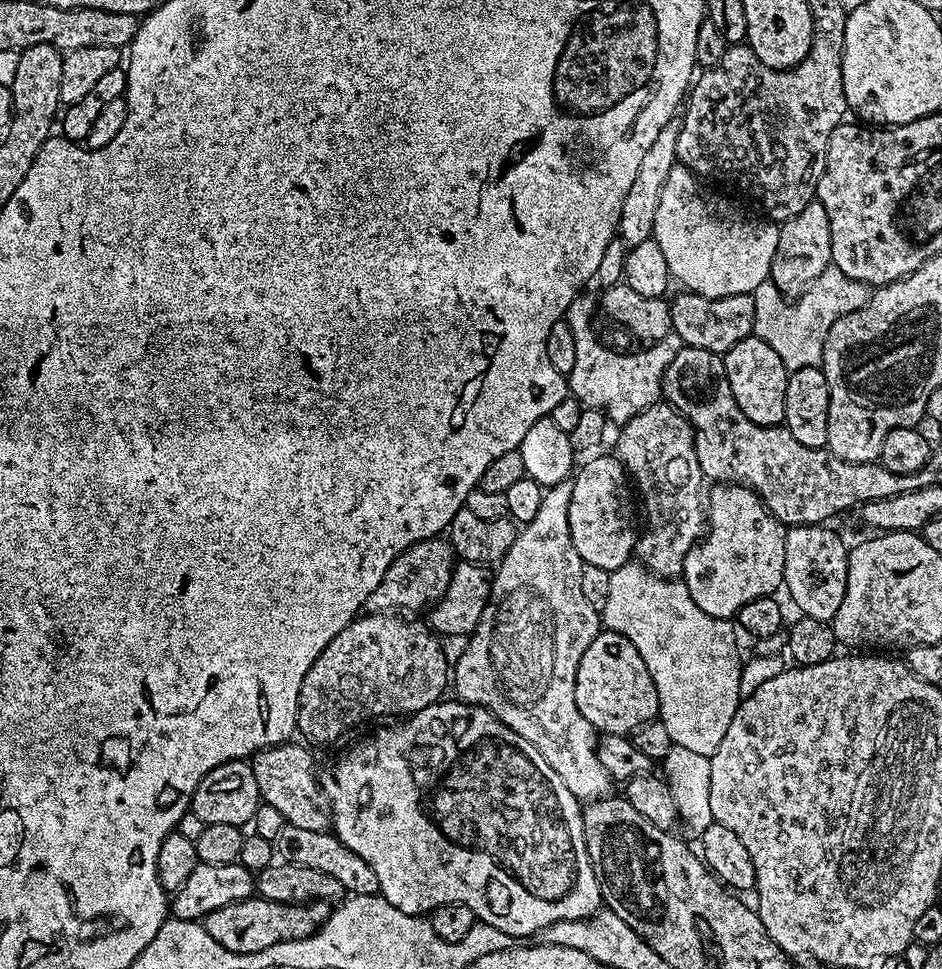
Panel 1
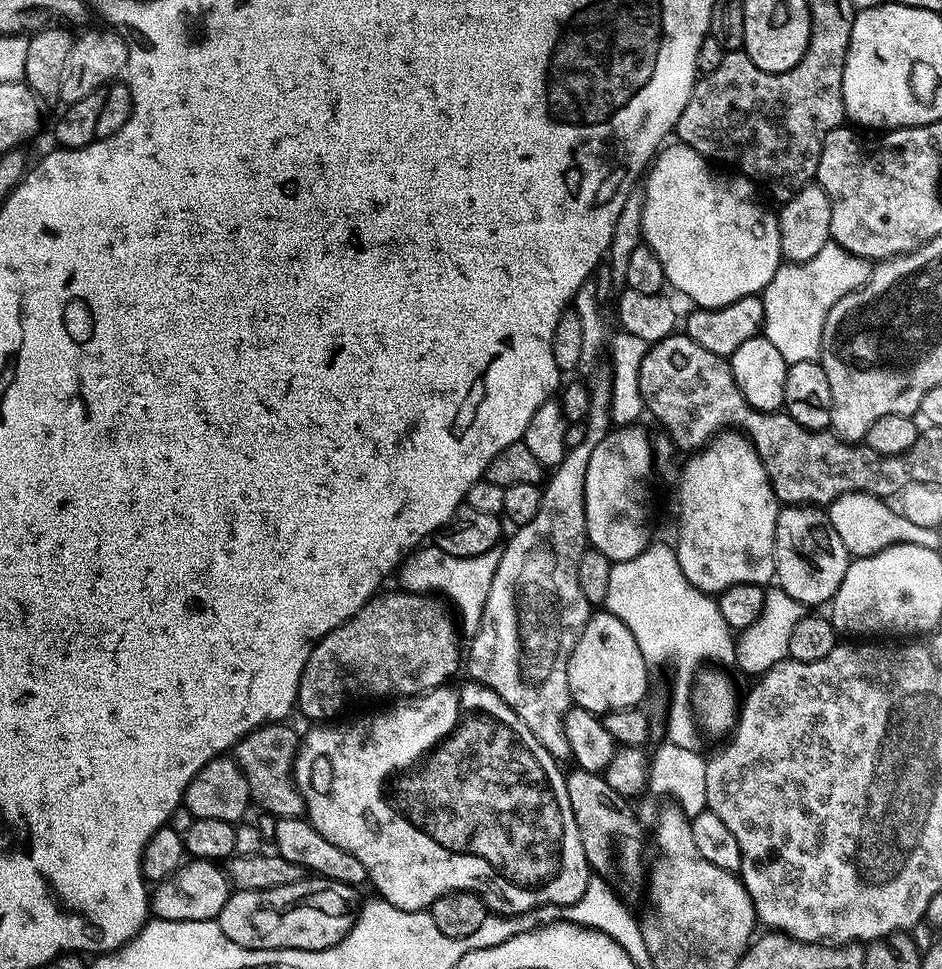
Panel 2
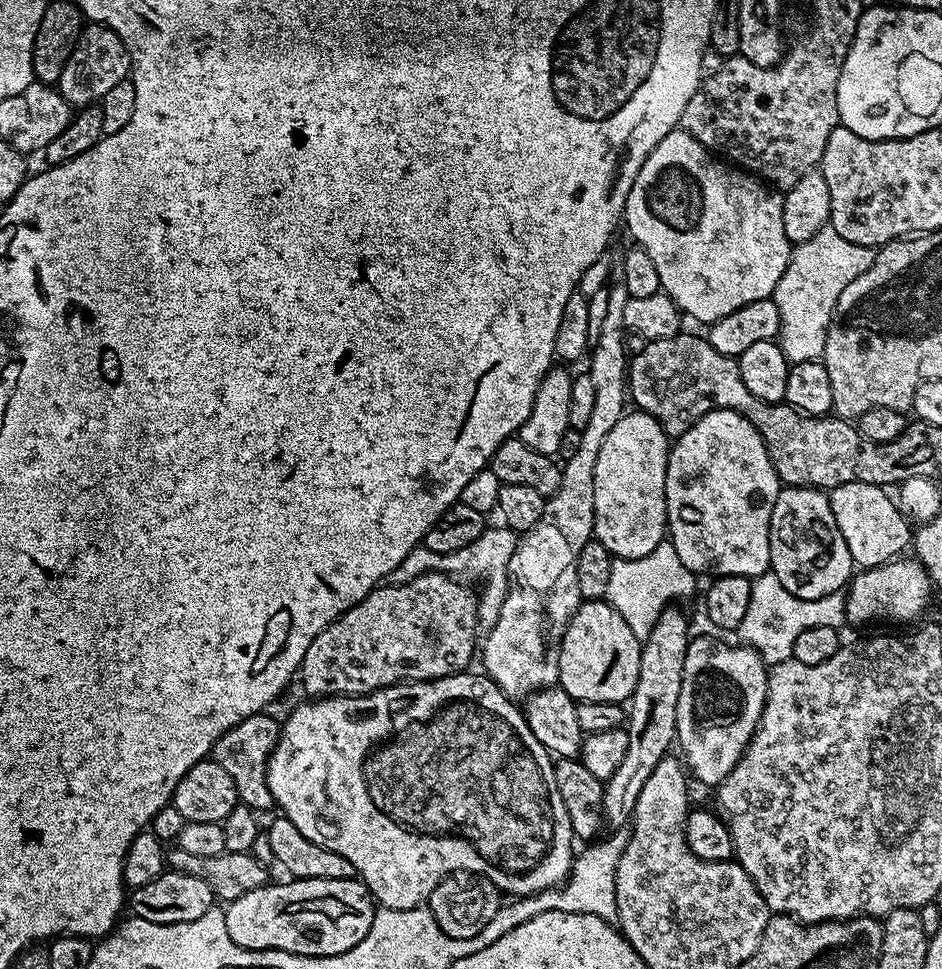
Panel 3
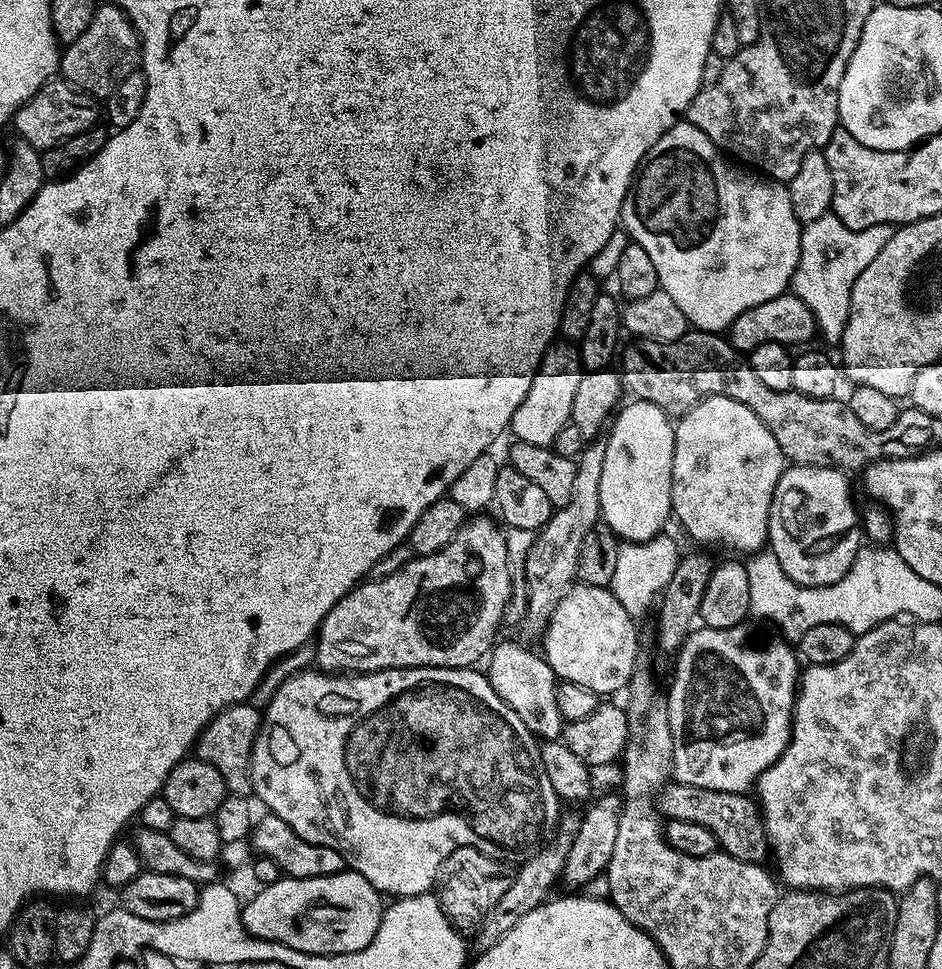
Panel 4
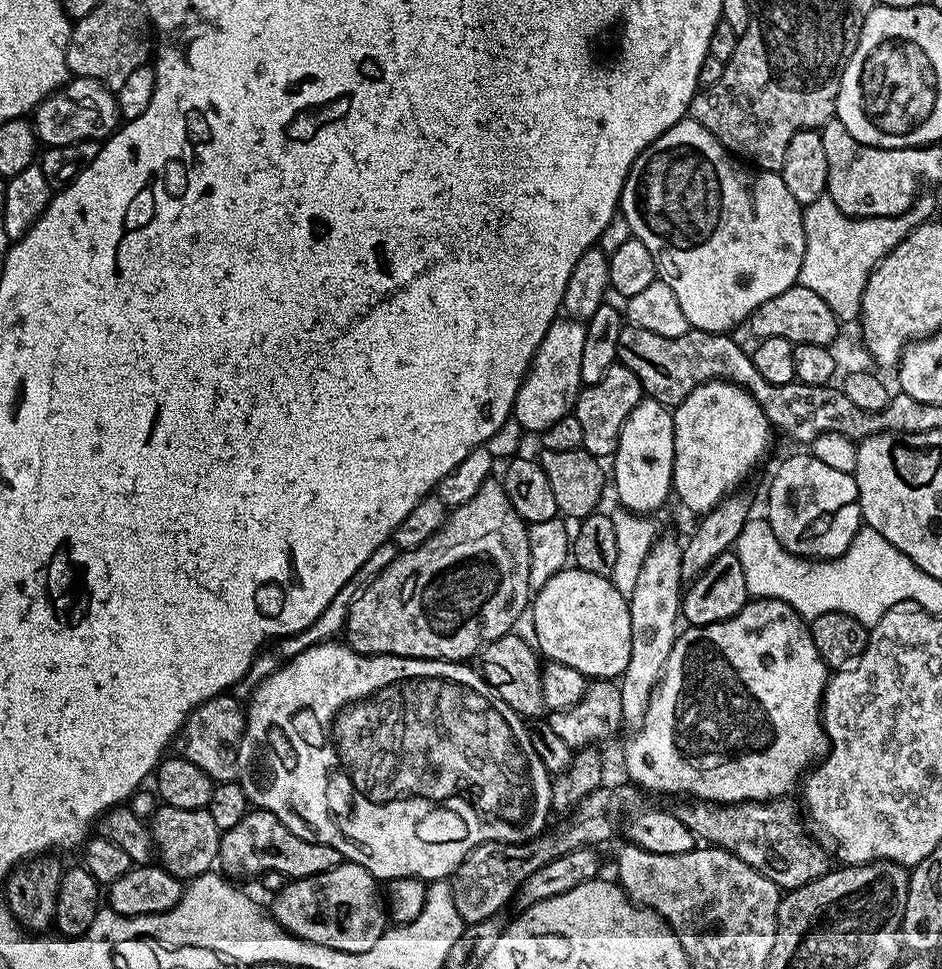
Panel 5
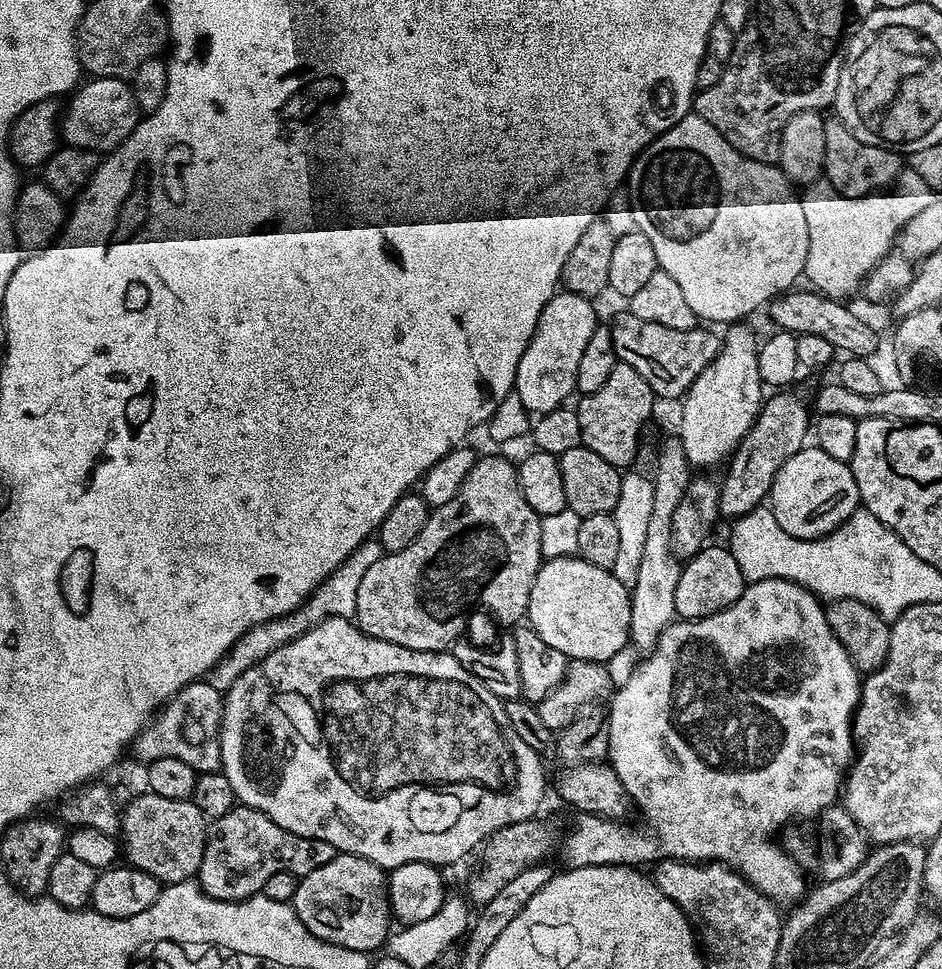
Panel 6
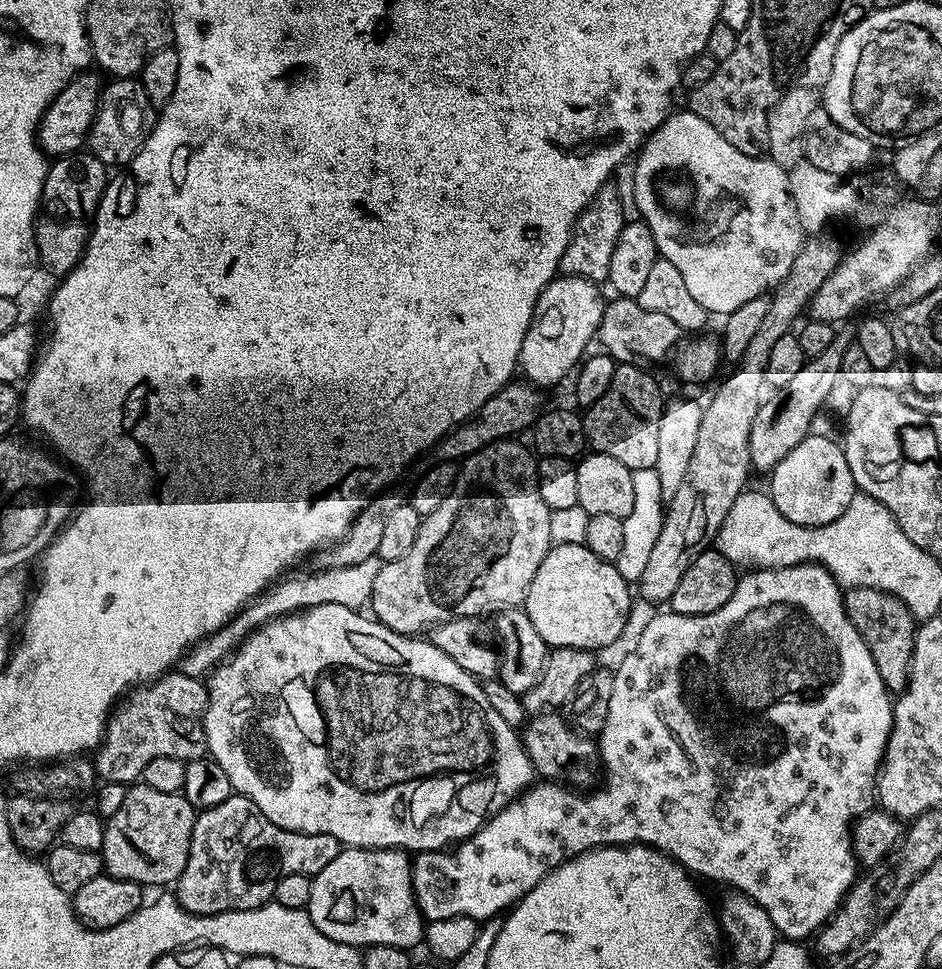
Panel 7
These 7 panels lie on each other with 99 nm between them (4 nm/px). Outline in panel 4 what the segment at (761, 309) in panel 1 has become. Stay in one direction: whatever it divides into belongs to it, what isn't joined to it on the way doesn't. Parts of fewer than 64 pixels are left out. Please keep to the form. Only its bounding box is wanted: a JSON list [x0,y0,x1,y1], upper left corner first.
[790,215,894,346]

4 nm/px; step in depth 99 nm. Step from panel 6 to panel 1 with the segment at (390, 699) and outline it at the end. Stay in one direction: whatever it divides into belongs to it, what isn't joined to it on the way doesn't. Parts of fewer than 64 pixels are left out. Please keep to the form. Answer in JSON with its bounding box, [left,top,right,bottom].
[322,698,602,938]

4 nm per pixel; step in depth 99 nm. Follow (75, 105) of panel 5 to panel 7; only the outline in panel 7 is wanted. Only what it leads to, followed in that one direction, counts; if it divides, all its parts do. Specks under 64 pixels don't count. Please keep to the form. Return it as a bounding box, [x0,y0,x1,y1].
[86,78,158,166]

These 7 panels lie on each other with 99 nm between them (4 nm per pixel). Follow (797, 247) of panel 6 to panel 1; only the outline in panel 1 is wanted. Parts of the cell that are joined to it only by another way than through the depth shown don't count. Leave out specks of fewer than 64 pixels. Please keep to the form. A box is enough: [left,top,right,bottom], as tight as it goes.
[652,166,779,298]

